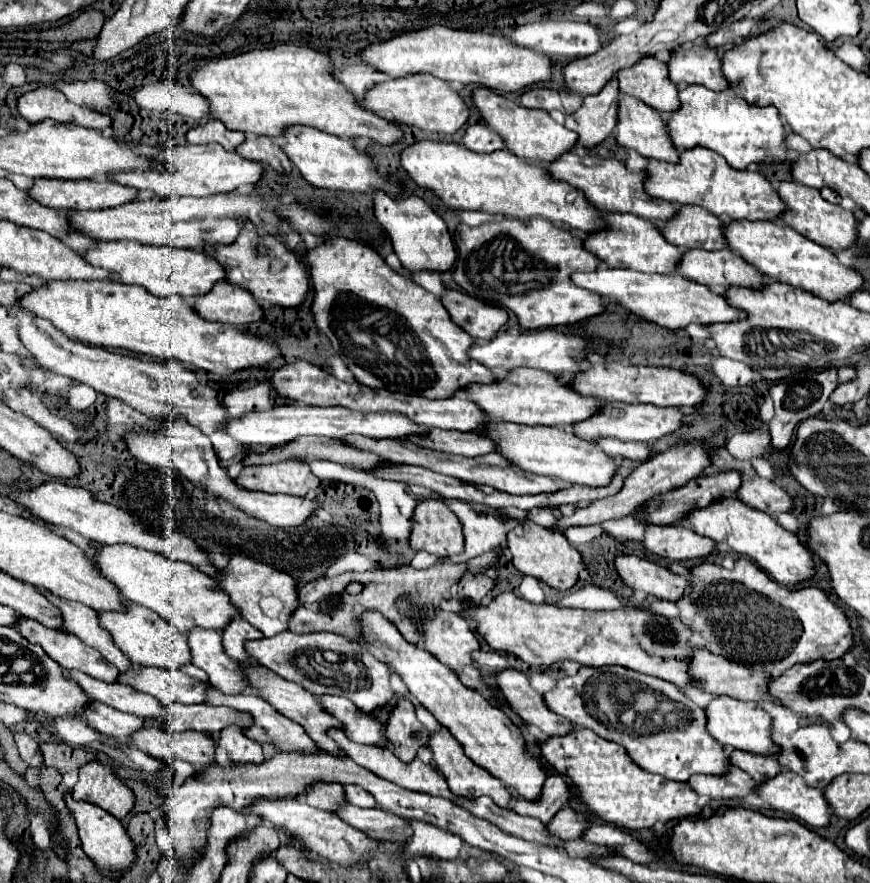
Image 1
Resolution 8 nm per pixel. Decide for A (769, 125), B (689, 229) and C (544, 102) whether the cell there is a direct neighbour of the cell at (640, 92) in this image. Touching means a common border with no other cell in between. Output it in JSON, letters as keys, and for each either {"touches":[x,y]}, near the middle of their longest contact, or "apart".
{"A":{"touches":[680,102]},"B":"apart","C":"apart"}

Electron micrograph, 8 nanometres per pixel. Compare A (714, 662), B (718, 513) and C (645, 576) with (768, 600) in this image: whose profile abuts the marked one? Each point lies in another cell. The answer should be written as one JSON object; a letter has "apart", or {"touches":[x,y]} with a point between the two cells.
{"A":{"touches":[726,657]},"B":{"touches":[769,574]},"C":{"touches":[686,593]}}

